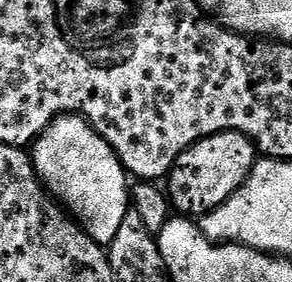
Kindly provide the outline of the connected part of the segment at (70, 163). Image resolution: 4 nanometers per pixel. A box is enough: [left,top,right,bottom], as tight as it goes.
[30,115,130,247]

